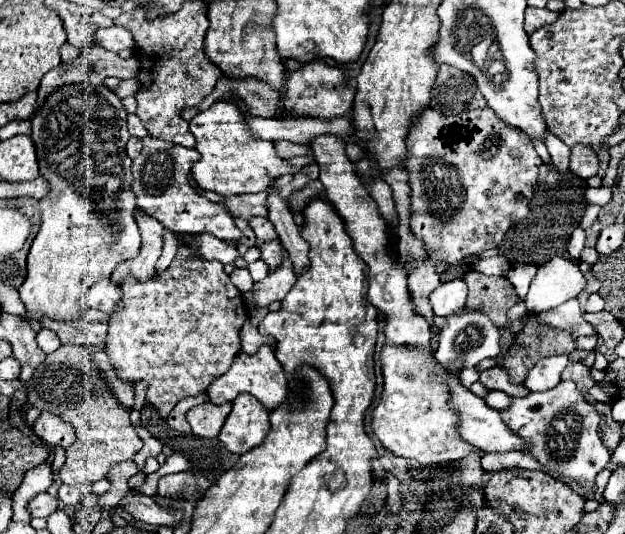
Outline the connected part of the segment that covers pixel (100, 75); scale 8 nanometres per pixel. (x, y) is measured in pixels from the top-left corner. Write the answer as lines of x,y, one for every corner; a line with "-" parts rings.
93,46
89,50
89,54
79,54
79,58
73,60
69,66
59,64
55,70
51,70
51,72
47,72
43,76
41,86
37,90
39,92
39,100
37,100
37,108
35,110
39,110
43,106
43,102
45,102
45,98
49,94
53,94
59,86
67,86
67,84
103,84
103,80
107,76
117,76
119,80
125,80
125,78
137,78
137,74
139,74
139,60
135,56
129,58
129,60
123,60
115,52
107,52
101,46

